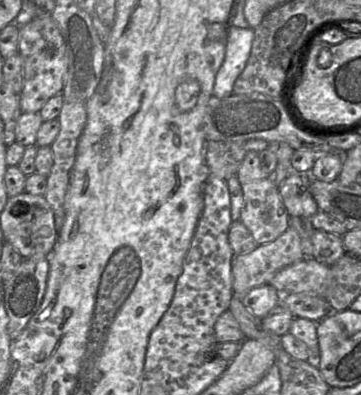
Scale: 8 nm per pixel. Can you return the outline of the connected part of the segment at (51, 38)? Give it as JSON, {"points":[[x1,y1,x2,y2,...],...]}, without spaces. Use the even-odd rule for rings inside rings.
{"points":[[52,16,35,17,19,27,18,52,23,60,23,88,18,95,21,110,39,112,52,96,62,92,67,70,64,40]]}

